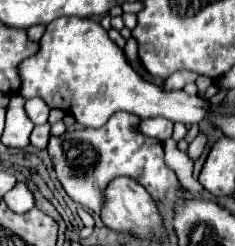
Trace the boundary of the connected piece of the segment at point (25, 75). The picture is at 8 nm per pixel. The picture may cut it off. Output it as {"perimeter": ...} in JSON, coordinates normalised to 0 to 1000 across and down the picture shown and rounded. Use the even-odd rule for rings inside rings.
{"perimeter":[[[251,69],[217,85],[166,167],[166,207],[81,256],[81,386],[98,402],[174,394],[217,443],[311,459],[353,516],[430,516],[498,451],[566,459],[600,484],[702,476],[787,508],[889,476],[889,419],[804,394],[787,370],[711,370],[617,329],[540,256],[523,199],[464,159],[455,126],[370,69]]]}

